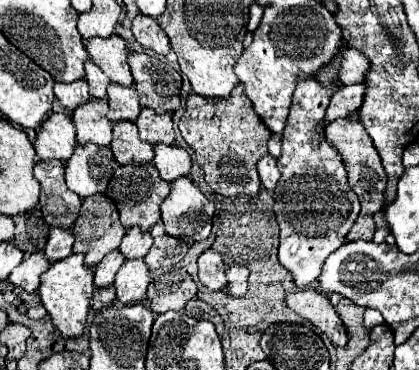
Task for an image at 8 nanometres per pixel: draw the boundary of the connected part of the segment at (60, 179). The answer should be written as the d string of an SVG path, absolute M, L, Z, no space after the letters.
M56 159L38 161L34 177L40 183L40 211L52 227L72 227L78 219L82 199L64 183L64 163Z

